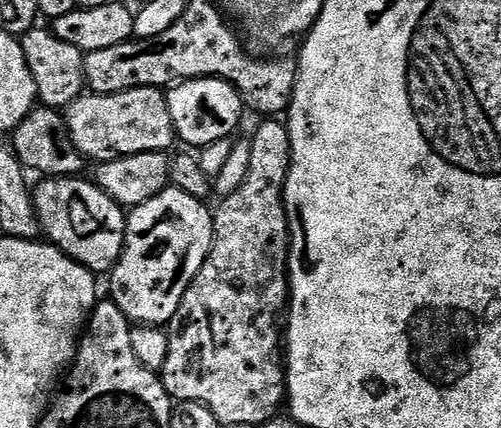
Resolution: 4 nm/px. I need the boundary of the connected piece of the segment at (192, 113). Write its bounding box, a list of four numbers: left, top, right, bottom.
[165,78,244,148]

